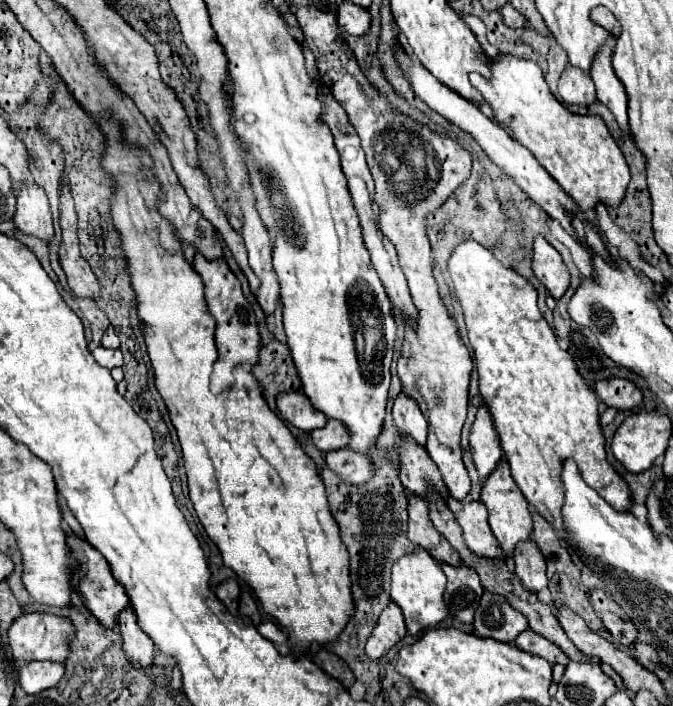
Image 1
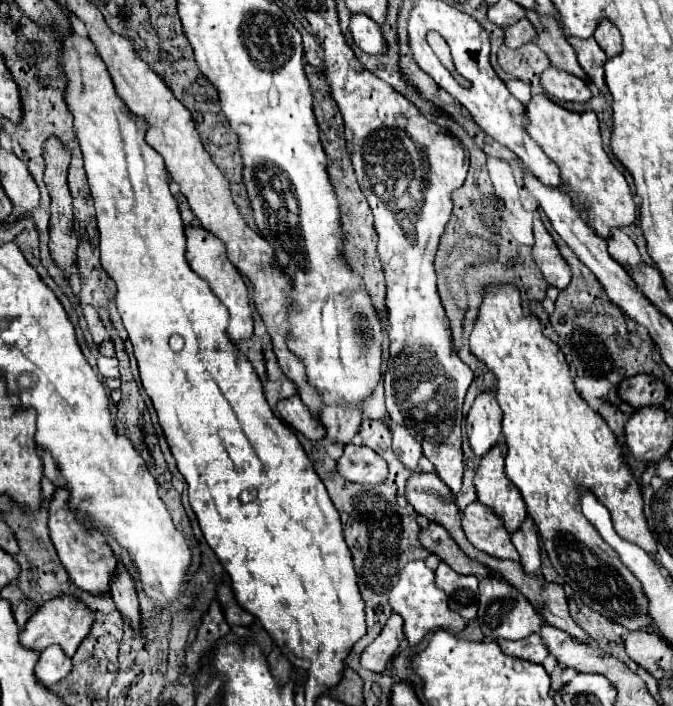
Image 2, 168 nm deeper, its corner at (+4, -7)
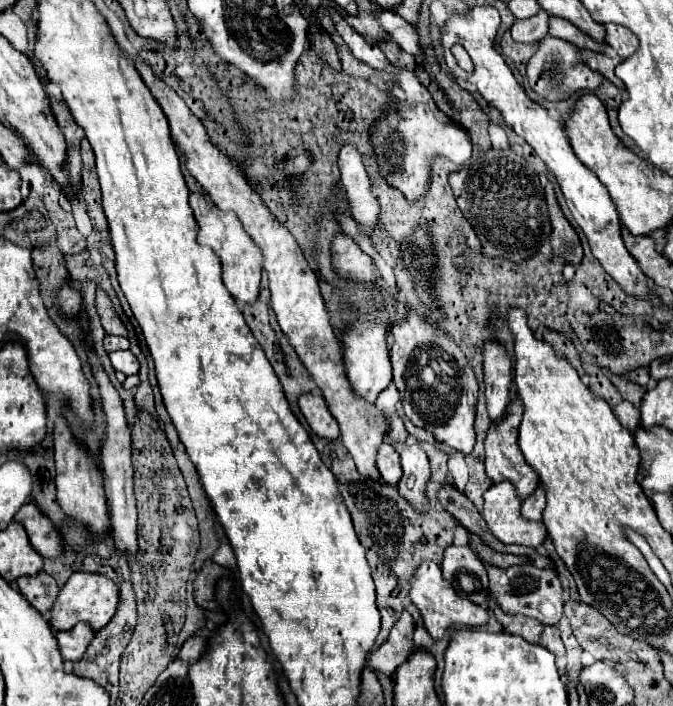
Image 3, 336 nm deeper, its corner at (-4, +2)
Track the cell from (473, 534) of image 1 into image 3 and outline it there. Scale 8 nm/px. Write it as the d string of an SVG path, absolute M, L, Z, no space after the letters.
M503 480L493 484L485 492L483 518L503 544L537 548L547 538L547 528L543 522L525 520L521 516L521 498L517 496L519 494L511 482Z

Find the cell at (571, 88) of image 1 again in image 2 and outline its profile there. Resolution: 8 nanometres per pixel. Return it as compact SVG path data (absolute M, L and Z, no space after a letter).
M549 67L543 73L541 83L543 83L543 89L559 101L585 103L591 99L591 89L583 79L573 77L571 73L559 71L557 67Z

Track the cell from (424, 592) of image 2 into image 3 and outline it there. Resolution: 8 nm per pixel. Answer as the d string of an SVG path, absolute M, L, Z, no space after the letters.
M423 562L417 568L417 572L411 580L411 594L409 596L411 596L413 604L419 608L421 618L425 622L425 628L431 634L433 640L441 640L445 636L445 632L453 626L471 626L471 628L475 628L475 626L487 624L487 620L489 620L487 608L461 598L453 590L453 586L449 586L449 582L445 582L445 578L441 576L441 568L435 562Z

